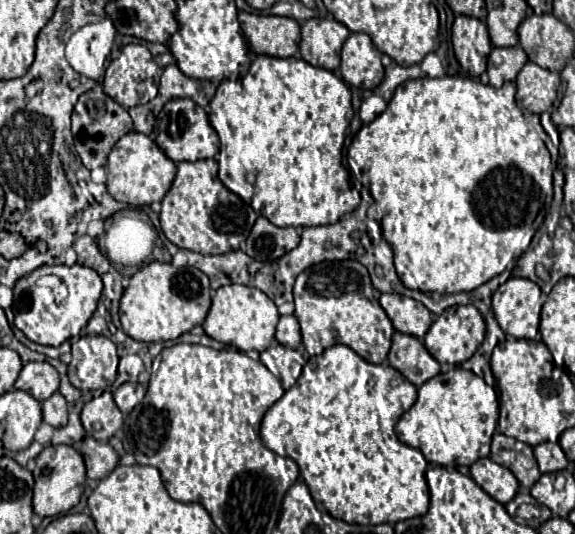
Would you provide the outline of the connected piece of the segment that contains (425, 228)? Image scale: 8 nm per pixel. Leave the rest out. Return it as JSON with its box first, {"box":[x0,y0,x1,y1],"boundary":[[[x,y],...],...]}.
{"box":[347,76,552,294],"boundary":[[[442,76],[438,78],[416,78],[408,80],[406,84],[400,84],[388,102],[388,108],[376,116],[370,124],[365,124],[360,128],[360,132],[354,136],[352,144],[348,148],[347,163],[348,168],[355,169],[355,166],[365,166],[361,182],[364,187],[370,190],[370,194],[376,204],[384,204],[384,218],[382,218],[382,234],[388,238],[388,243],[383,236],[370,236],[376,244],[390,244],[394,252],[394,266],[404,282],[406,288],[410,290],[420,290],[420,292],[438,292],[438,294],[458,294],[458,292],[470,292],[482,284],[486,284],[490,278],[502,274],[508,266],[516,261],[530,246],[530,240],[542,224],[542,216],[548,212],[550,202],[552,202],[552,162],[550,162],[550,152],[545,144],[548,137],[544,131],[540,116],[529,112],[524,112],[518,108],[516,100],[516,86],[514,82],[506,82],[502,88],[494,86],[484,86],[479,79],[463,76]]]}

